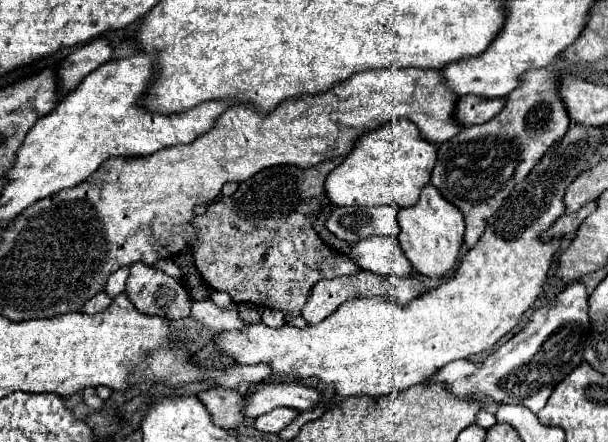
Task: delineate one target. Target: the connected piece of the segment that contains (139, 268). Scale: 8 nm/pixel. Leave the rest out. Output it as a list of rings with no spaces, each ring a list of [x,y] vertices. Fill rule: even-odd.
[[[144,263],[130,265],[130,277],[126,281],[126,293],[140,313],[162,317],[162,319],[168,319],[168,321],[186,319],[188,313],[190,313],[190,307],[192,307],[192,299],[190,299],[188,291],[174,277],[170,277],[162,271],[156,271],[150,265],[144,265]]]

